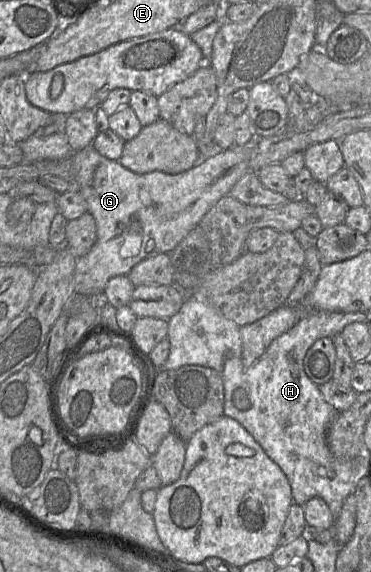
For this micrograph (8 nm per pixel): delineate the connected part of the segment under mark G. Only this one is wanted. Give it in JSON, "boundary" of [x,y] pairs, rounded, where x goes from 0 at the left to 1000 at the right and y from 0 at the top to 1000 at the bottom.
{"boundary":[[[248,255],[194,269],[199,329],[229,346],[259,388],[261,418],[245,437],[208,453],[202,514],[272,519],[291,491],[342,481],[377,456],[456,444],[561,367],[674,297],[677,259],[636,255],[582,264],[520,294],[482,304],[412,299],[361,302],[321,281],[275,273]]]}

